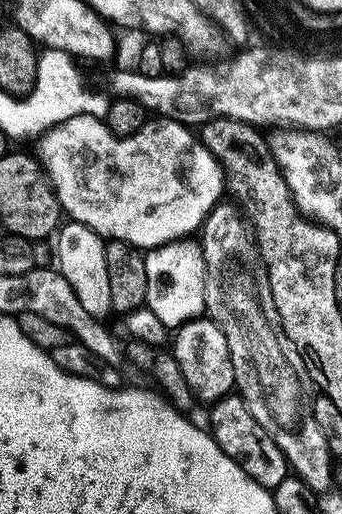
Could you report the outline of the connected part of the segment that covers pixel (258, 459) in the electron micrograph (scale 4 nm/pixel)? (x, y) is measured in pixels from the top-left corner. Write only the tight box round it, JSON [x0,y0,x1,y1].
[209,392,289,492]

